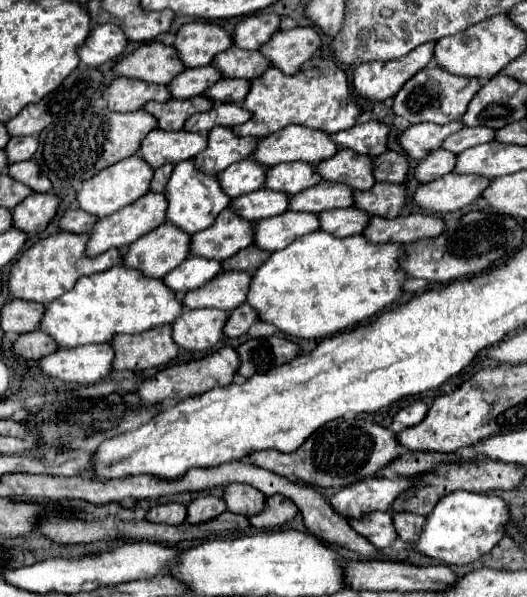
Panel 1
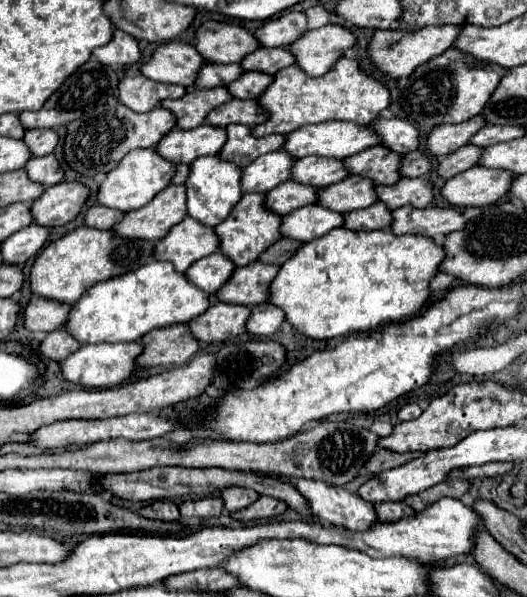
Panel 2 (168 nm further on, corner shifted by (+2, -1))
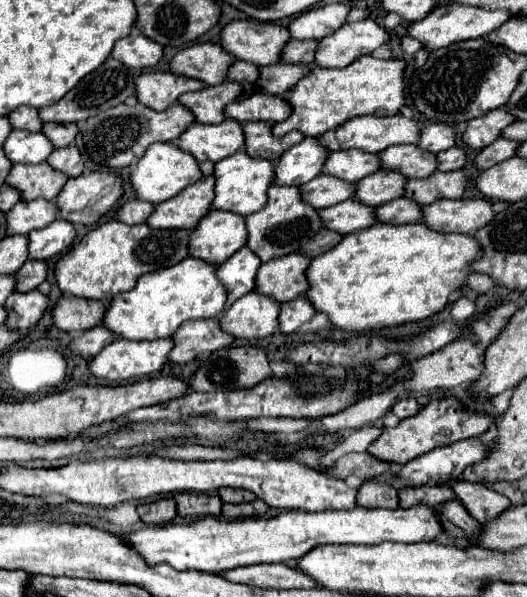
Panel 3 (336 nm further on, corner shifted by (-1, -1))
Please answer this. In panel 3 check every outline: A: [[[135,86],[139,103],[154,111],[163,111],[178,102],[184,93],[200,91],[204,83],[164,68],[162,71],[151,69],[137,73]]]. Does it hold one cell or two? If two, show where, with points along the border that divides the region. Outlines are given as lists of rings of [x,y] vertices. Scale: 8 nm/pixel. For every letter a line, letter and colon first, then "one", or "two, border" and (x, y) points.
A: one

